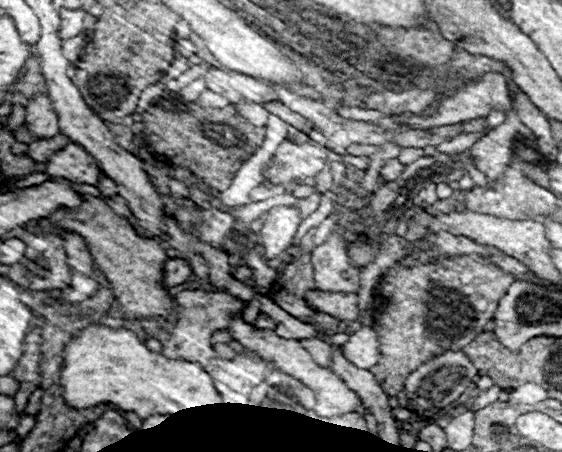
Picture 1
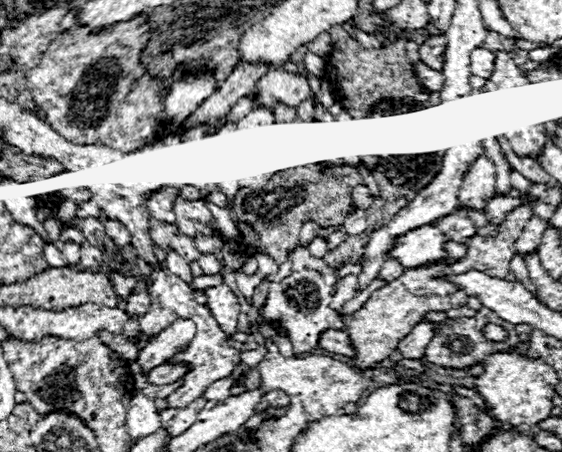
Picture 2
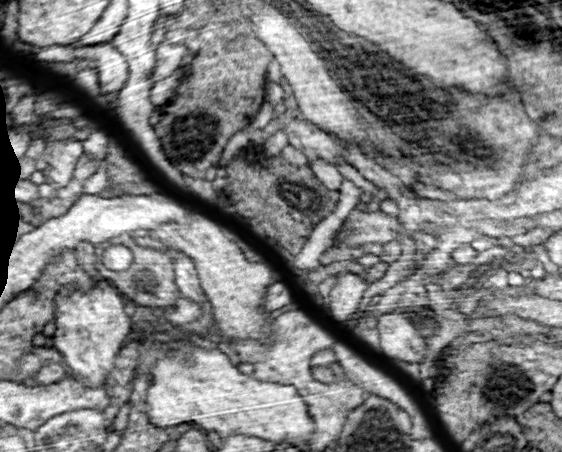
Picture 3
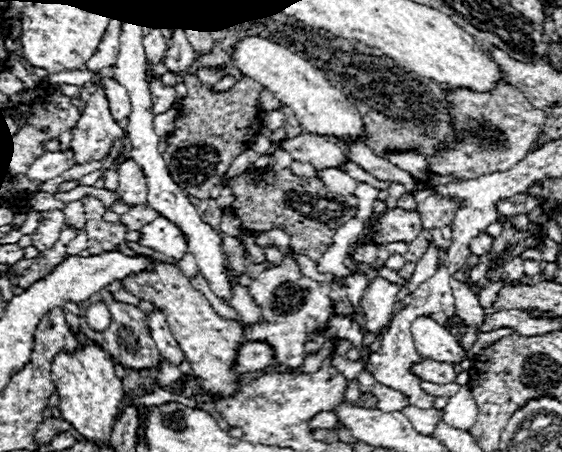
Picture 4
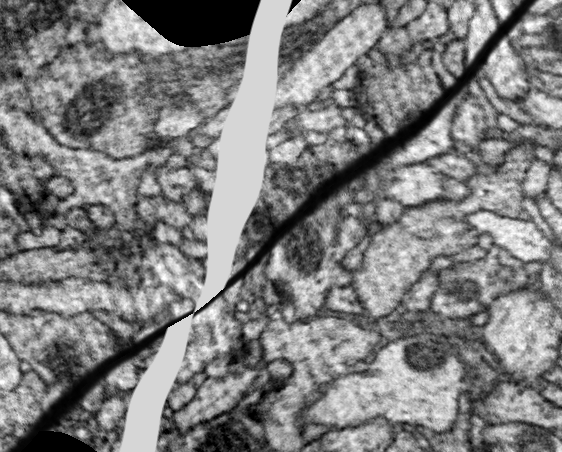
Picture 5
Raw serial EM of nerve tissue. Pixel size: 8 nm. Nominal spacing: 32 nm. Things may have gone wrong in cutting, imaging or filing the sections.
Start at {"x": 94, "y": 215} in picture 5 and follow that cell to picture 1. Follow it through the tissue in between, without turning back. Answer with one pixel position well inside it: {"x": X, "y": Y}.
{"x": 394, "y": 166}

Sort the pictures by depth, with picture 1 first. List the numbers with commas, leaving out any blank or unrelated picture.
1, 3, 4, 2, 5

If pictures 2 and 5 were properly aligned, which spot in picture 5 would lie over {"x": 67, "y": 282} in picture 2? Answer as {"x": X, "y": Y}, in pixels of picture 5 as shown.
{"x": 45, "y": 260}

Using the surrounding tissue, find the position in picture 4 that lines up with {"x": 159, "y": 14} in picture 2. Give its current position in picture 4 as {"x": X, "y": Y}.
{"x": 430, "y": 85}

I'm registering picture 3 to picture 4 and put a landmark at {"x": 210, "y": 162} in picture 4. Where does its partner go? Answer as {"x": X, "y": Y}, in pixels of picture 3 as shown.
{"x": 209, "y": 135}

